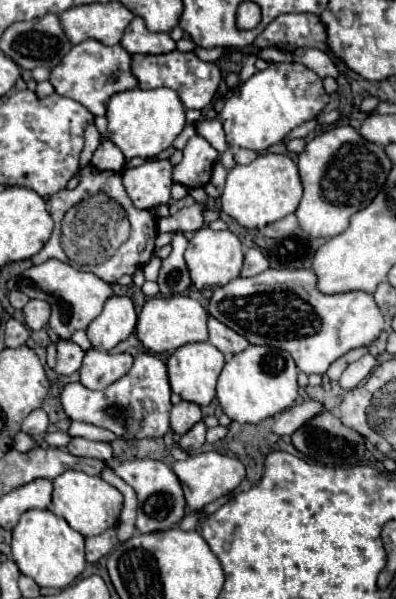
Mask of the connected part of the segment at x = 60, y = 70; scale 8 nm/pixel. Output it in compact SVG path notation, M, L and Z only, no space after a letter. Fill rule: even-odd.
M86 39L74 45L62 57L62 61L50 71L48 81L54 85L54 91L58 95L66 95L82 103L94 117L98 117L106 113L106 105L112 95L138 87L138 81L134 79L134 73L130 71L130 59L132 55L122 45L108 47L96 39Z

